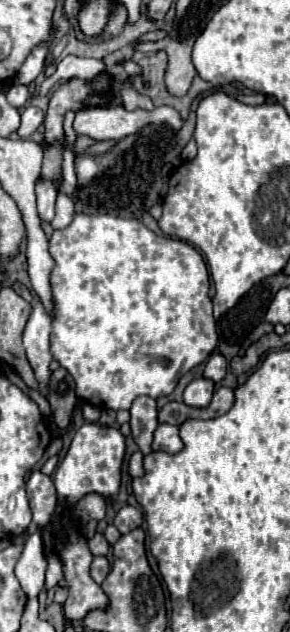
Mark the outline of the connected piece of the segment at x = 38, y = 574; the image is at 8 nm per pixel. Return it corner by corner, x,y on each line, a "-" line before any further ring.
36,529
24,543
22,557
16,563
16,577
26,591
28,601
34,601
34,597
38,597
38,593
42,591
46,565
48,563
42,547
42,529

